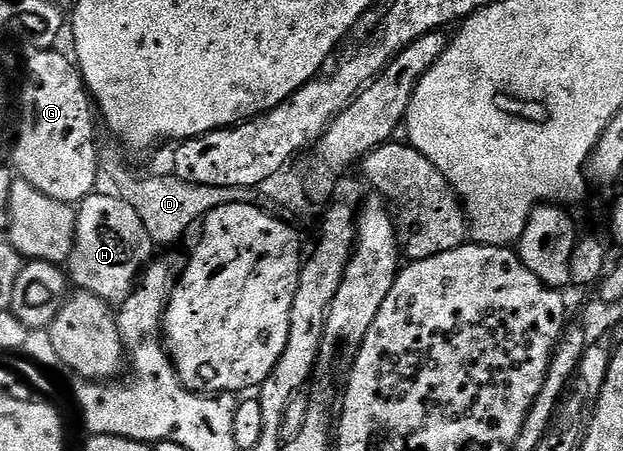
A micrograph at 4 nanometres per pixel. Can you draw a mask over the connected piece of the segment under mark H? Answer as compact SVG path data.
M96 192L77 206L78 222L74 250L70 252L68 277L84 293L111 303L121 303L138 284L143 269L155 256L156 244L145 230L139 215L128 203Z

